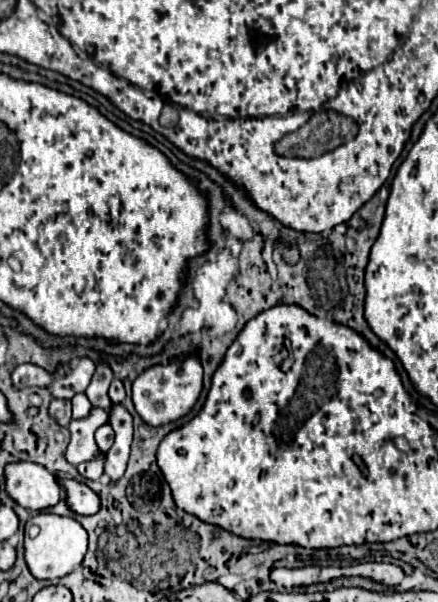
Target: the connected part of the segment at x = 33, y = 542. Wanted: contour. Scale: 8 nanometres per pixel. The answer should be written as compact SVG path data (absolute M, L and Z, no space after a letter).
M37 514L25 524L25 562L29 572L39 580L53 580L67 576L81 566L87 552L87 532L73 518L57 514Z

